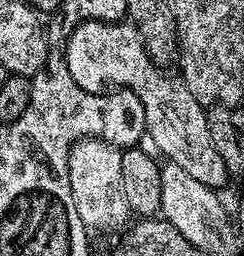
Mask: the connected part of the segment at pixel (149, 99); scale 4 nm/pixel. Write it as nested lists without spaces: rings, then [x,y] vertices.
[[[88,19],[69,34],[70,40],[64,43],[64,54],[68,73],[72,73],[72,81],[76,81],[80,89],[98,93],[103,90],[102,83],[110,83],[106,85],[136,93],[140,105],[144,105],[146,135],[158,146],[159,156],[167,155],[164,157],[169,162],[180,165],[189,176],[210,188],[221,189],[228,182],[224,157],[216,153],[212,133],[208,133],[207,108],[201,107],[196,97],[188,93],[181,78],[174,76],[173,79],[169,70],[157,67],[150,60],[133,23]]]

